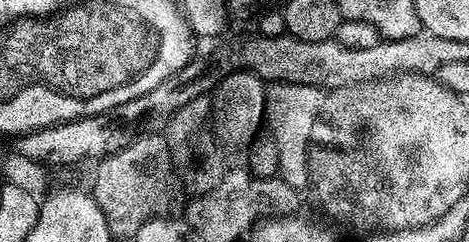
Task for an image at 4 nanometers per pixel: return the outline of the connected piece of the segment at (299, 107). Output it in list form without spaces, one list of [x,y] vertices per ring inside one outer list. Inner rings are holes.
[[[277,83],[268,91],[266,119],[272,128],[271,134],[280,145],[280,174],[289,185],[297,189],[309,182],[308,153],[313,142],[312,130],[316,118],[322,115],[322,91],[318,87],[301,87],[298,83]]]

